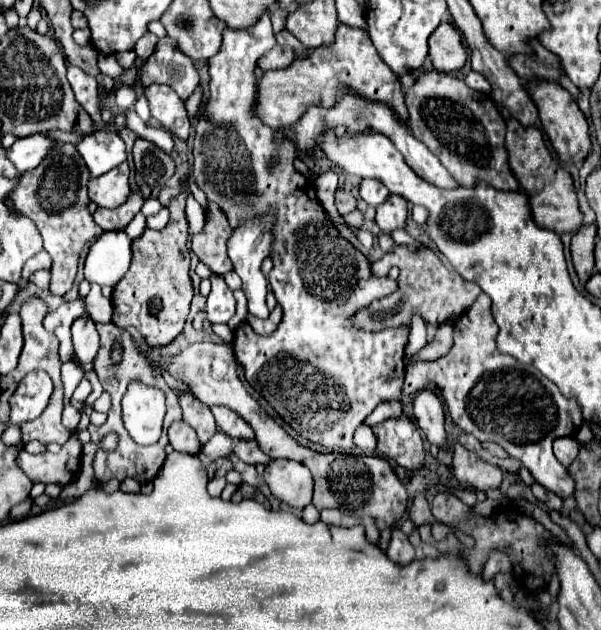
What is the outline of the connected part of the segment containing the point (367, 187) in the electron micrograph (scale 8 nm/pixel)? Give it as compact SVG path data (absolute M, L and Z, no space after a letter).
M362 179L362 183L360 183L360 197L368 205L376 207L376 205L384 203L388 199L388 195L390 195L390 191L386 187L382 187L382 183L378 183L378 179Z

